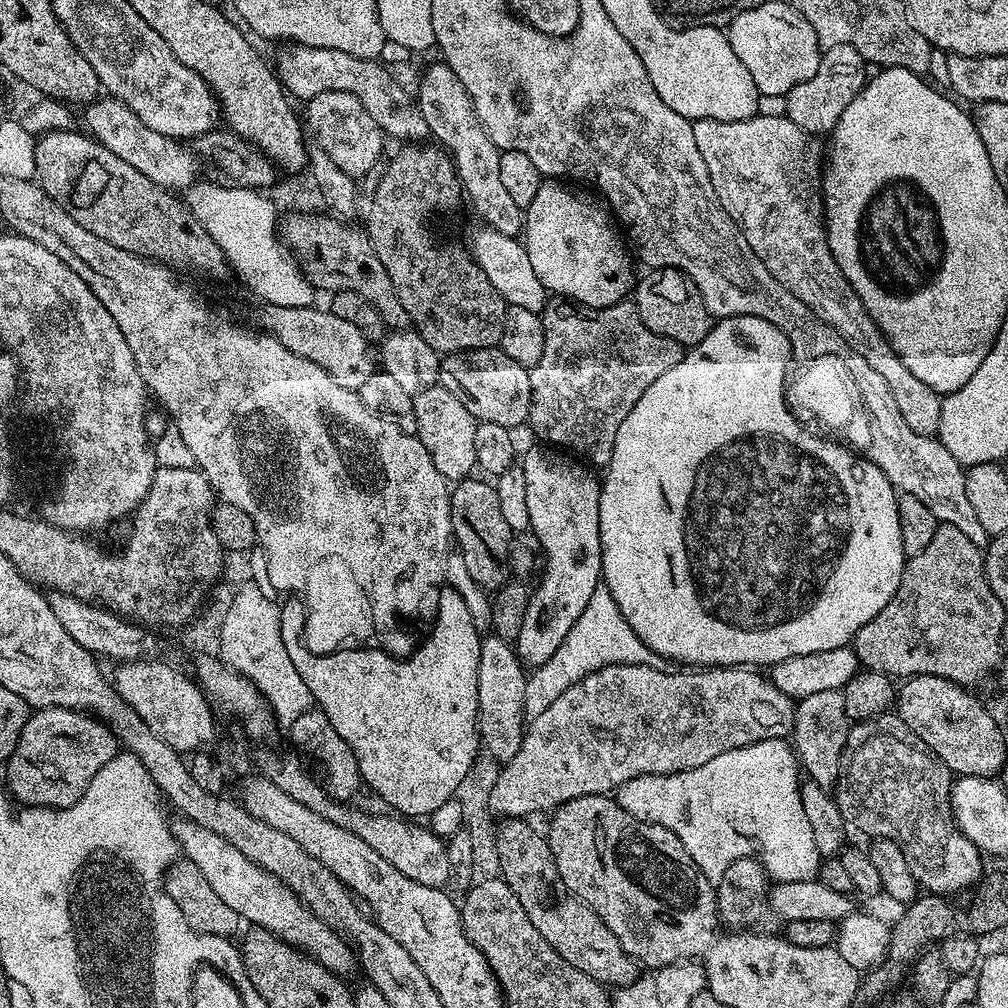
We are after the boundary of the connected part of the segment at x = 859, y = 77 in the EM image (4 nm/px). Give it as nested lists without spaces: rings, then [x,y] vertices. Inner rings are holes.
[[[835,44],[833,48],[823,49],[818,70],[814,70],[814,78],[806,78],[794,90],[787,95],[786,112],[790,122],[794,126],[802,126],[802,130],[811,132],[813,136],[820,138],[831,133],[832,127],[842,118],[846,106],[854,102],[854,98],[863,90],[866,83],[864,76],[866,62],[858,50],[849,44]]]

